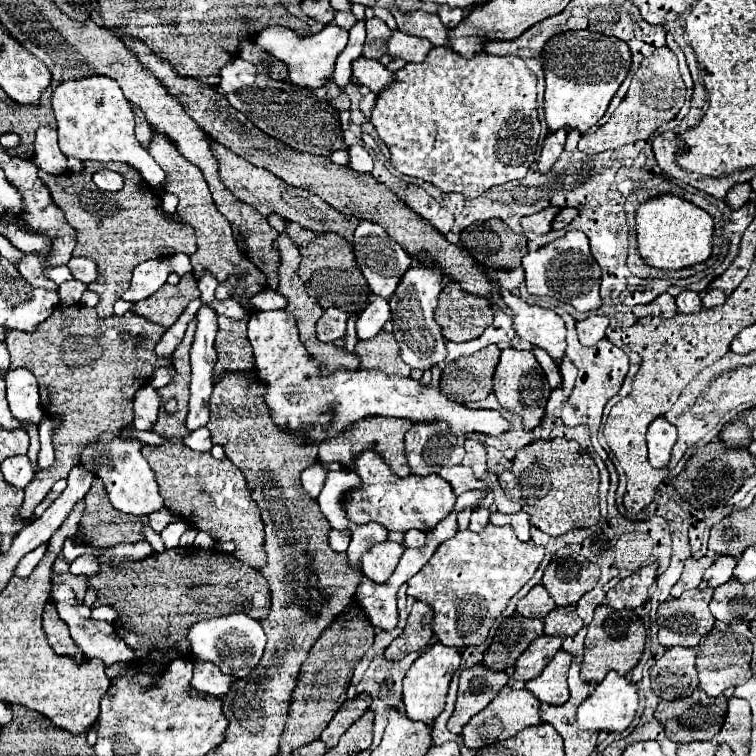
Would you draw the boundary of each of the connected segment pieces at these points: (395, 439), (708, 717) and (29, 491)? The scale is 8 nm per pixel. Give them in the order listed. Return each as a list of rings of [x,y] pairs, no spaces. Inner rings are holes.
[[[367,416],[367,418],[361,418],[351,428],[347,428],[343,434],[321,442],[319,444],[319,460],[323,464],[339,462],[345,468],[351,468],[351,464],[355,466],[355,460],[357,460],[357,456],[361,452],[375,450],[379,456],[383,456],[383,460],[391,468],[391,472],[395,472],[399,478],[405,478],[411,472],[407,468],[407,460],[405,460],[405,452],[403,452],[403,436],[405,436],[405,432],[411,426],[413,426],[411,420],[403,420],[403,418],[383,418],[383,416]]]
[[[697,690],[683,700],[659,702],[655,710],[655,718],[665,726],[665,736],[673,742],[693,742],[693,740],[711,740],[719,728],[723,726],[727,714],[727,698],[721,694],[717,698],[709,698],[705,692]]]
[[[59,304],[55,312],[41,322],[33,332],[23,330],[9,330],[5,336],[9,354],[11,354],[11,368],[29,368],[39,384],[41,392],[41,406],[45,408],[45,414],[59,420],[57,428],[53,430],[53,448],[57,452],[57,460],[51,468],[39,471],[31,484],[25,488],[25,500],[21,506],[21,516],[31,518],[35,506],[49,494],[51,486],[67,478],[71,466],[75,466],[83,454],[83,448],[93,444],[101,434],[111,432],[119,434],[133,422],[133,394],[145,386],[149,376],[153,374],[155,366],[169,366],[171,358],[157,358],[153,354],[155,344],[159,342],[161,330],[157,324],[151,324],[149,320],[143,320],[141,316],[135,316],[133,312],[127,312],[123,316],[109,316],[99,318],[93,308],[87,308],[83,304]],[[143,336],[145,344],[141,348],[135,346],[135,338]]]

